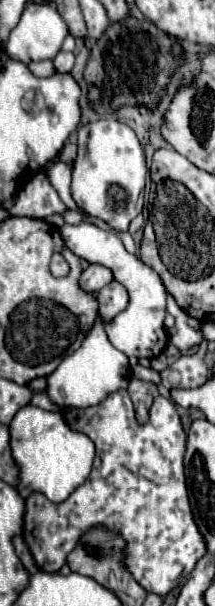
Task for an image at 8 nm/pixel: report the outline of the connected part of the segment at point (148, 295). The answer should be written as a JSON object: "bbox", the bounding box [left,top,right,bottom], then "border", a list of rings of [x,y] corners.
{"bbox":[60,220,168,358],"border":[[[82,220],[80,224],[64,224],[60,228],[60,234],[66,242],[66,246],[78,256],[88,260],[90,264],[104,264],[112,274],[114,280],[126,286],[130,294],[130,304],[124,312],[116,314],[110,322],[106,322],[104,330],[108,334],[108,340],[122,350],[126,356],[136,358],[156,358],[168,344],[168,334],[164,328],[164,314],[166,314],[166,288],[162,286],[158,274],[148,268],[138,256],[126,252],[122,240],[118,234],[110,230],[102,230],[96,224]]]}

